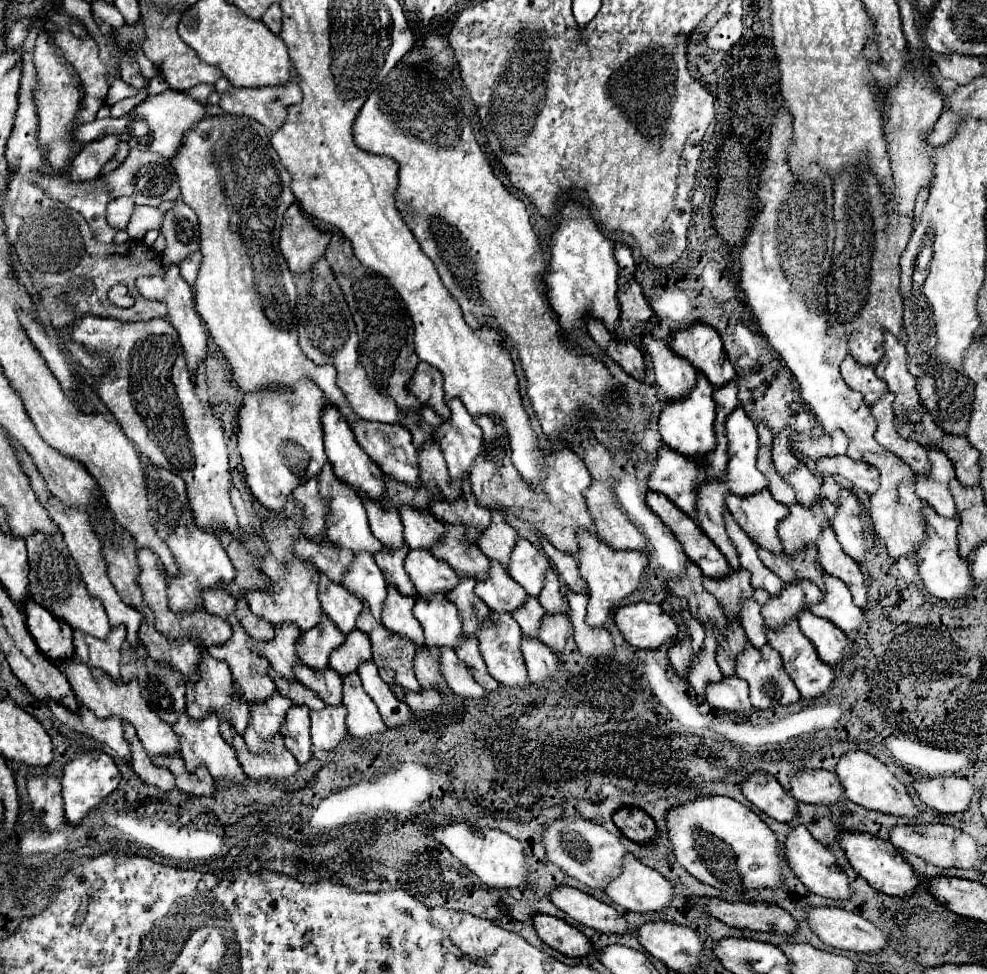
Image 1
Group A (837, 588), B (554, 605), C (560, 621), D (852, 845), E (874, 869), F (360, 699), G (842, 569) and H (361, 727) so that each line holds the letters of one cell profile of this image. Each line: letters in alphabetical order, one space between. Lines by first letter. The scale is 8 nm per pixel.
A
B
C
D E
F H
G

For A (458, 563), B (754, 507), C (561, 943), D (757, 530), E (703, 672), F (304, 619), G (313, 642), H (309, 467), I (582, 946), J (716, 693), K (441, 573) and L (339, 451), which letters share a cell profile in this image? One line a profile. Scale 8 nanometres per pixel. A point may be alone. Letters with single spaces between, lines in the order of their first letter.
A
B D
C I
E
F
G
H
J
K
L

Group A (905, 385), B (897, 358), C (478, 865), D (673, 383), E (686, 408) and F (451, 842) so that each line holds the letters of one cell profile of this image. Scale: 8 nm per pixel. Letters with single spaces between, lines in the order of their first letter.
A B
C F
D
E

